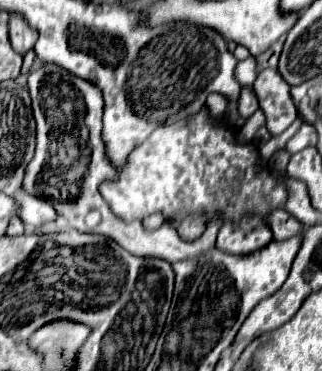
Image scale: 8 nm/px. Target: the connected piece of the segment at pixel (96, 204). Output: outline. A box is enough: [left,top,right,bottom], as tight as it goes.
[23,63,219,263]

